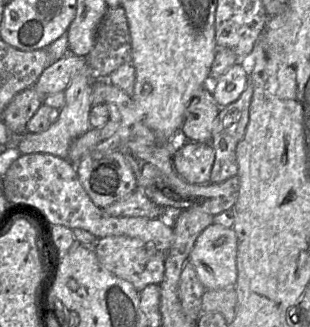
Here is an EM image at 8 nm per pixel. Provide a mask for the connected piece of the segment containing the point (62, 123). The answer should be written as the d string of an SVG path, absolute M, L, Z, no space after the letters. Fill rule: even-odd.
M88 70L77 73L65 89L65 103L57 120L45 131L40 133L25 132L18 136L17 148L21 154L44 153L67 159L72 142L85 134L91 127L89 113L92 107L92 74Z

